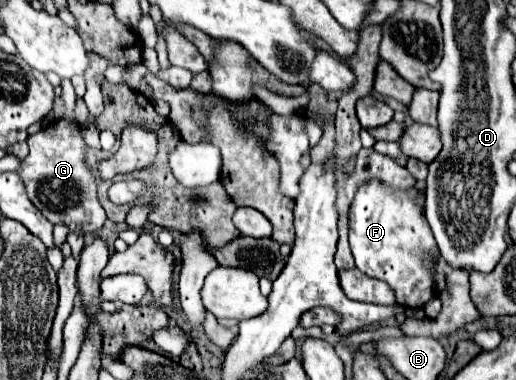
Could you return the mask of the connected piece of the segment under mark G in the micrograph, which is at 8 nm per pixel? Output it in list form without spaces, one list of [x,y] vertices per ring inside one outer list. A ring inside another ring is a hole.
[[[56,120],[44,126],[40,132],[28,136],[30,154],[24,158],[18,170],[26,184],[32,204],[52,222],[66,224],[70,230],[82,230],[84,234],[96,232],[106,222],[106,212],[98,202],[98,179],[84,164],[84,140],[80,132],[64,122]]]

